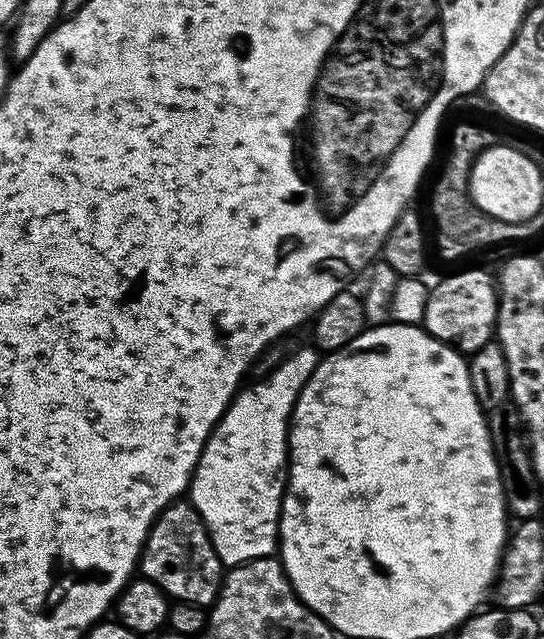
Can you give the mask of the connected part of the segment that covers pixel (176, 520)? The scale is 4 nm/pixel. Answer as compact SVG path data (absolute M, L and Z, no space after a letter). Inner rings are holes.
M165 510L157 516L152 523L152 529L148 532L148 540L140 552L140 562L138 572L143 579L157 584L164 595L173 601L182 604L193 604L205 610L211 609L220 597L220 585L224 582L226 575L225 565L220 563L218 554L212 548L212 543L208 541L208 532L200 522L200 517L195 511L172 512L176 510Z

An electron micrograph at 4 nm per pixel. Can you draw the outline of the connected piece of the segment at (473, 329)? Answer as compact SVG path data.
M468 268L465 272L456 272L445 280L431 285L426 298L426 314L422 325L444 344L455 348L461 354L471 354L486 346L496 331L496 302L498 284L488 272L480 268Z

